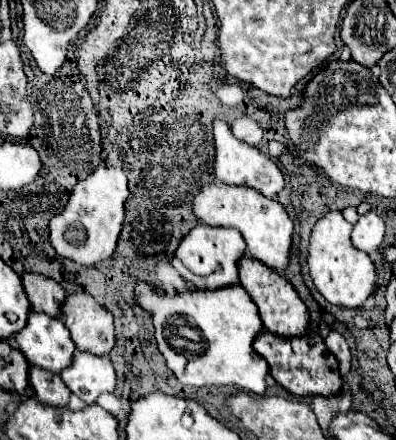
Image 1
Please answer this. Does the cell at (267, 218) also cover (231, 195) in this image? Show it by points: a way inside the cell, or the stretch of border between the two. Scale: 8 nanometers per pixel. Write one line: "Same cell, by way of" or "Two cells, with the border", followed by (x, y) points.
Same cell, by way of (247, 208)

